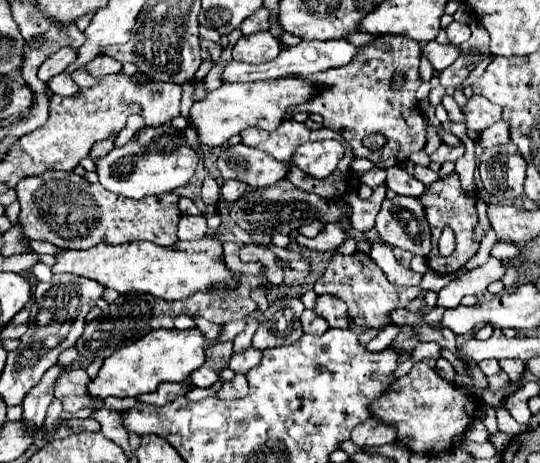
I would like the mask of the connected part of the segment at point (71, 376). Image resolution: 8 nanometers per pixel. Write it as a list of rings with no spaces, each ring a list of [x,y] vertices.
[[[67,368],[57,378],[57,382],[55,382],[55,398],[59,398],[63,402],[65,412],[75,414],[81,408],[89,408],[89,406],[100,408],[102,406],[103,400],[92,399],[87,394],[87,382],[91,382],[91,378],[81,368],[77,368],[77,370]]]

